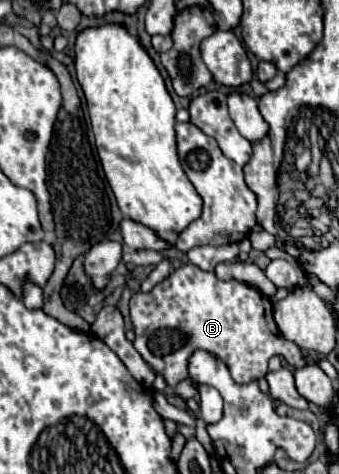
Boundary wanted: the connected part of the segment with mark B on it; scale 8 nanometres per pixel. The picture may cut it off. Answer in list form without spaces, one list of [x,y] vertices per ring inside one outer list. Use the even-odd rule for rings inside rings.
[[[192,264],[176,268],[166,280],[156,284],[152,292],[136,292],[130,298],[130,320],[136,334],[134,348],[142,354],[152,372],[160,374],[172,388],[188,376],[186,360],[196,348],[208,350],[224,360],[236,384],[262,378],[274,354],[284,356],[292,368],[306,364],[300,348],[280,336],[268,296],[244,282],[218,280],[214,272],[204,272]]]

